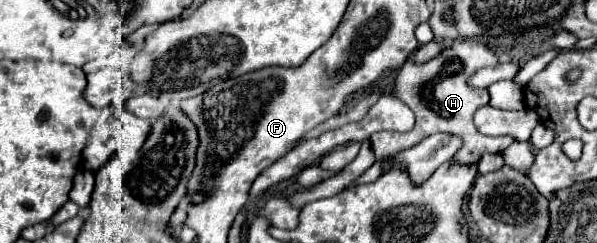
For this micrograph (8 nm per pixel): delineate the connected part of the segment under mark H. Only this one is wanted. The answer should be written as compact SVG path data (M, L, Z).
M455 40L449 44L439 56L433 60L417 66L413 60L407 60L397 76L393 94L399 96L413 112L415 112L415 126L409 132L379 132L371 138L371 148L377 156L377 160L391 158L399 150L415 146L423 138L435 134L435 132L451 132L463 138L463 147L450 160L452 163L475 164L481 158L481 154L491 152L499 154L503 152L513 138L511 136L483 136L473 124L473 114L477 108L489 104L489 92L485 88L473 88L467 84L467 80L485 66L497 66L497 56L481 42L477 40Z

